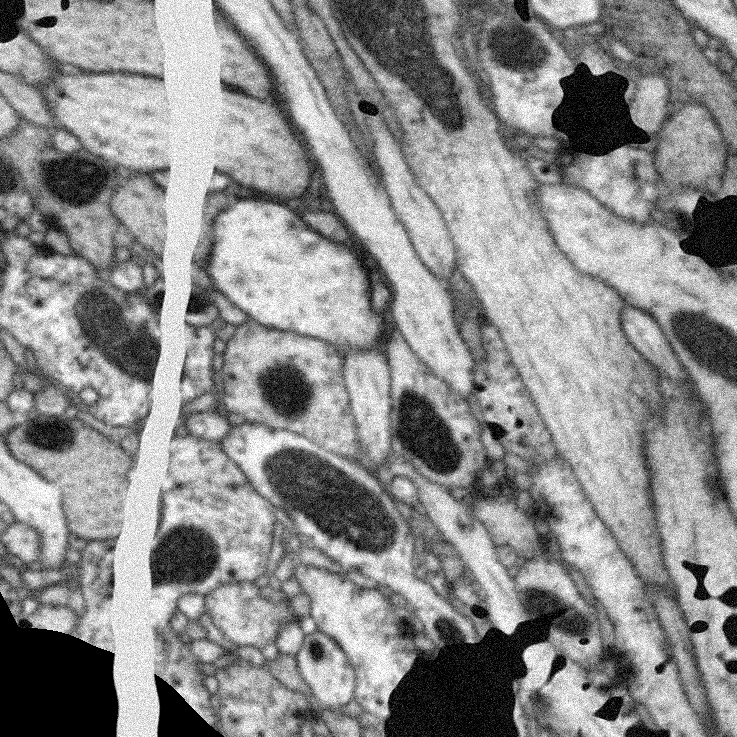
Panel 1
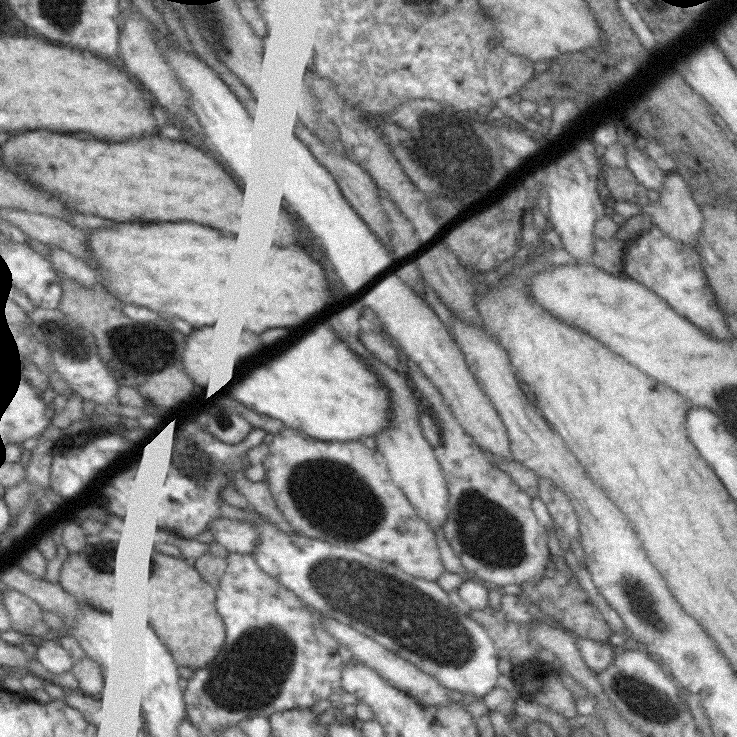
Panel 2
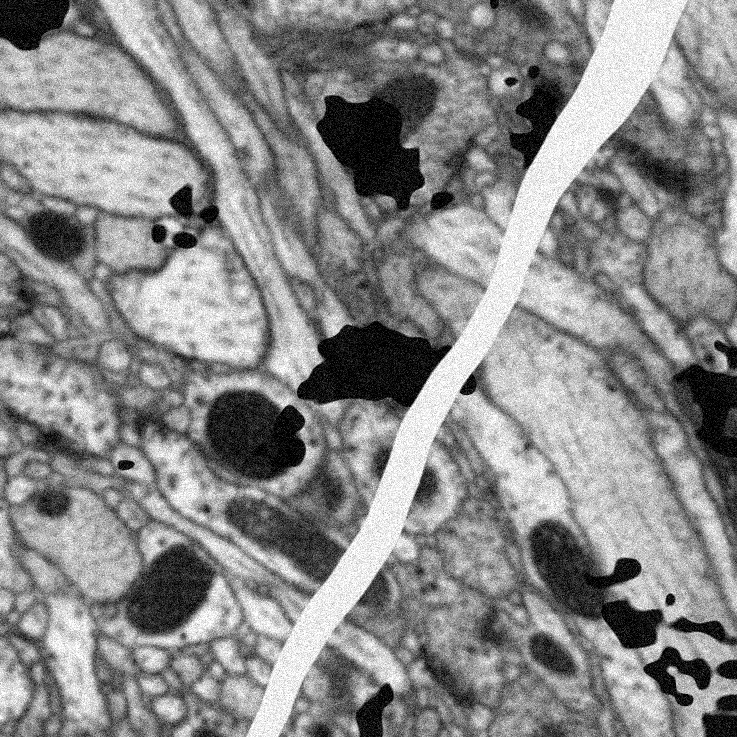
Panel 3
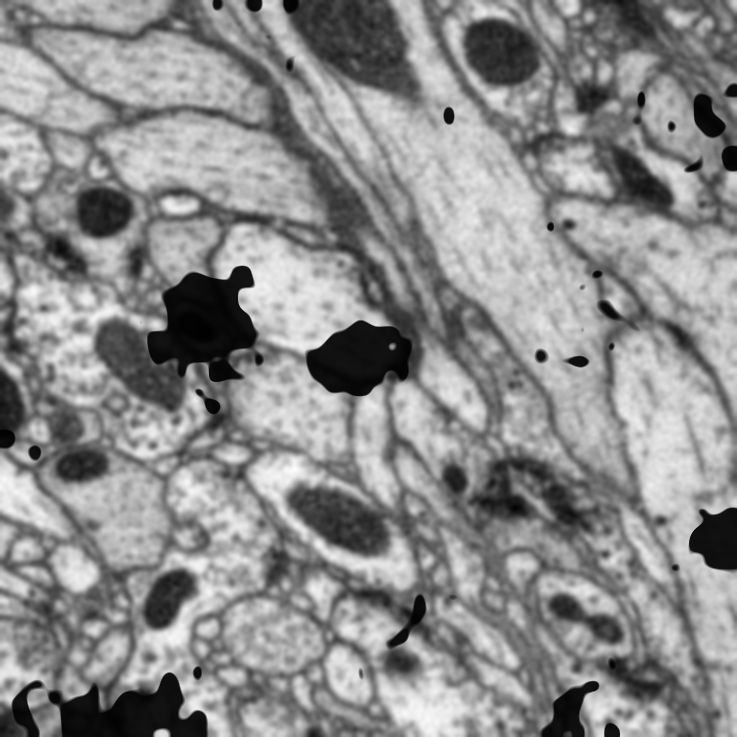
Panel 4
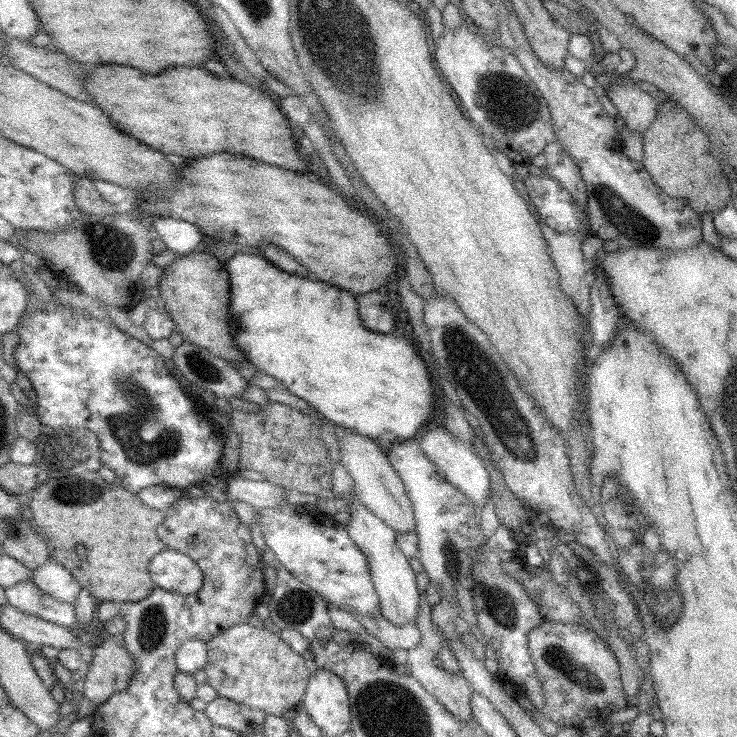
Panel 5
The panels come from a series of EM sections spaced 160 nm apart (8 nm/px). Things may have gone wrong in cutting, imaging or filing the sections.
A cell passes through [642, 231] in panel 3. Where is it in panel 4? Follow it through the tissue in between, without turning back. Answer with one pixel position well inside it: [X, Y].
[633, 66]

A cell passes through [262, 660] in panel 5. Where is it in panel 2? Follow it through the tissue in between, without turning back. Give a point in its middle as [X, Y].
[298, 730]

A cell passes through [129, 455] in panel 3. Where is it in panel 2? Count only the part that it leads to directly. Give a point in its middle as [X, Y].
[235, 537]

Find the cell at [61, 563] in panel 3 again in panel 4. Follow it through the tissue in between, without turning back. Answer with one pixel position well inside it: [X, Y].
[119, 504]

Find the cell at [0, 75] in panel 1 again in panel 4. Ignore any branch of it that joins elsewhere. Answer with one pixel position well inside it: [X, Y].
[70, 152]

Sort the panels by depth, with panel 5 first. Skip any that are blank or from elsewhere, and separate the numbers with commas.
5, 4, 1, 2, 3

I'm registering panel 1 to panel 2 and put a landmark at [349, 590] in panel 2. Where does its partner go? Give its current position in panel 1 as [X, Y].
[290, 477]

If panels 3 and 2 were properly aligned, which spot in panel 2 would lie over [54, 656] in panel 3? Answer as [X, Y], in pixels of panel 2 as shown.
[150, 728]

